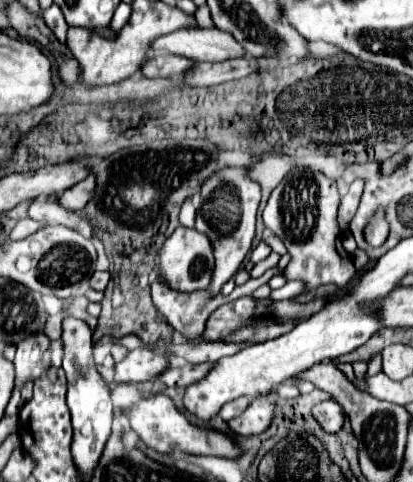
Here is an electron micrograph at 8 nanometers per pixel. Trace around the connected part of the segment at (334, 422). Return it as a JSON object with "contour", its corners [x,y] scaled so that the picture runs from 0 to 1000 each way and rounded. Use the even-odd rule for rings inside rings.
{"contour":[[[789,830],[789,834],[765,838],[755,846],[755,863],[770,871],[770,880],[789,896],[818,896],[833,876],[833,855],[828,855],[828,846],[818,846],[818,838],[809,838],[809,830]]]}

